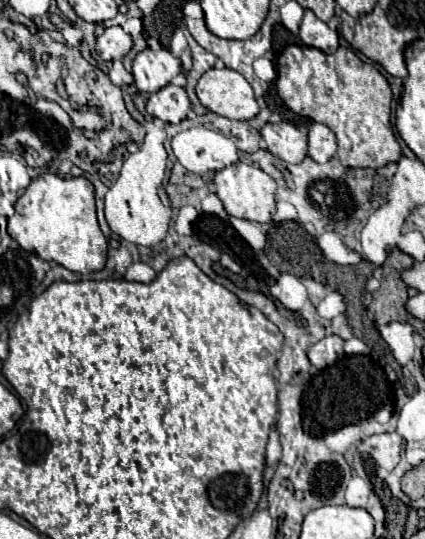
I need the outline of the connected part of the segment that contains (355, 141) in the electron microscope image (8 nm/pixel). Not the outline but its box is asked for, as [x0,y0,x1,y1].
[276,46,402,168]

